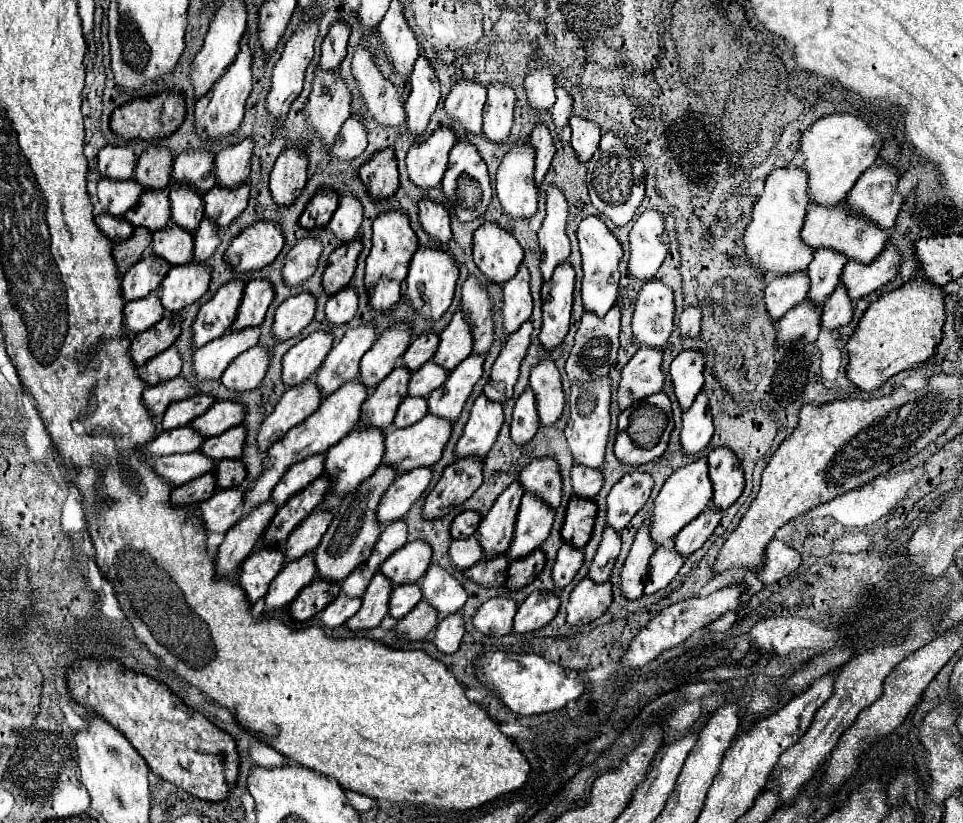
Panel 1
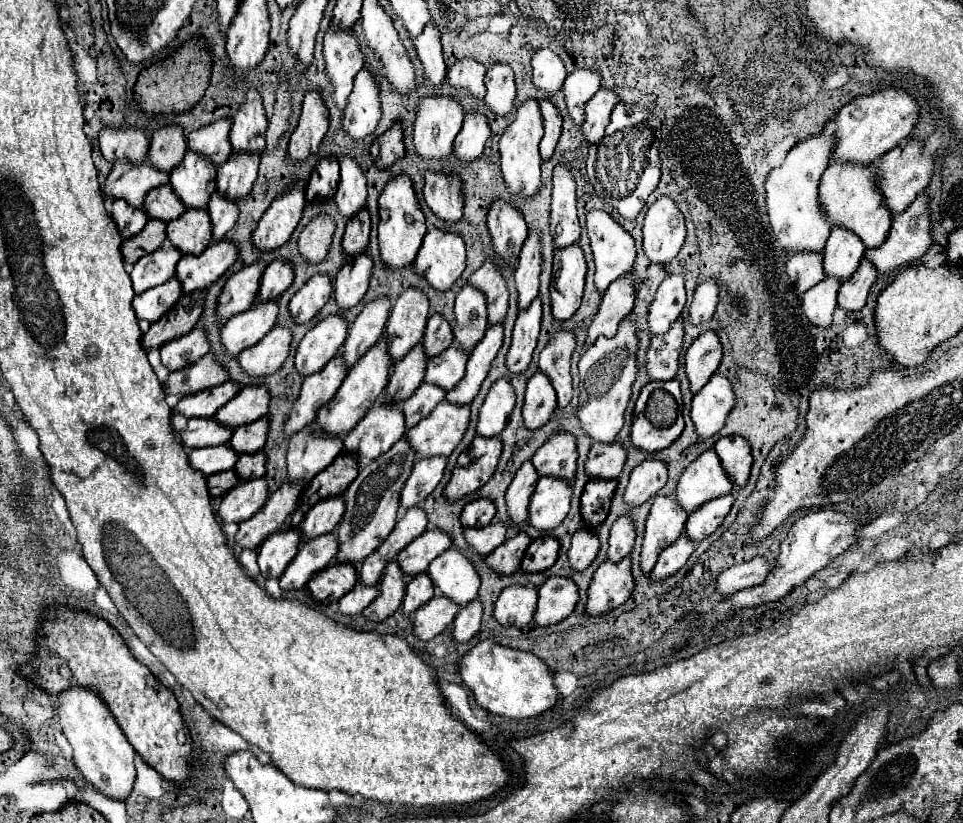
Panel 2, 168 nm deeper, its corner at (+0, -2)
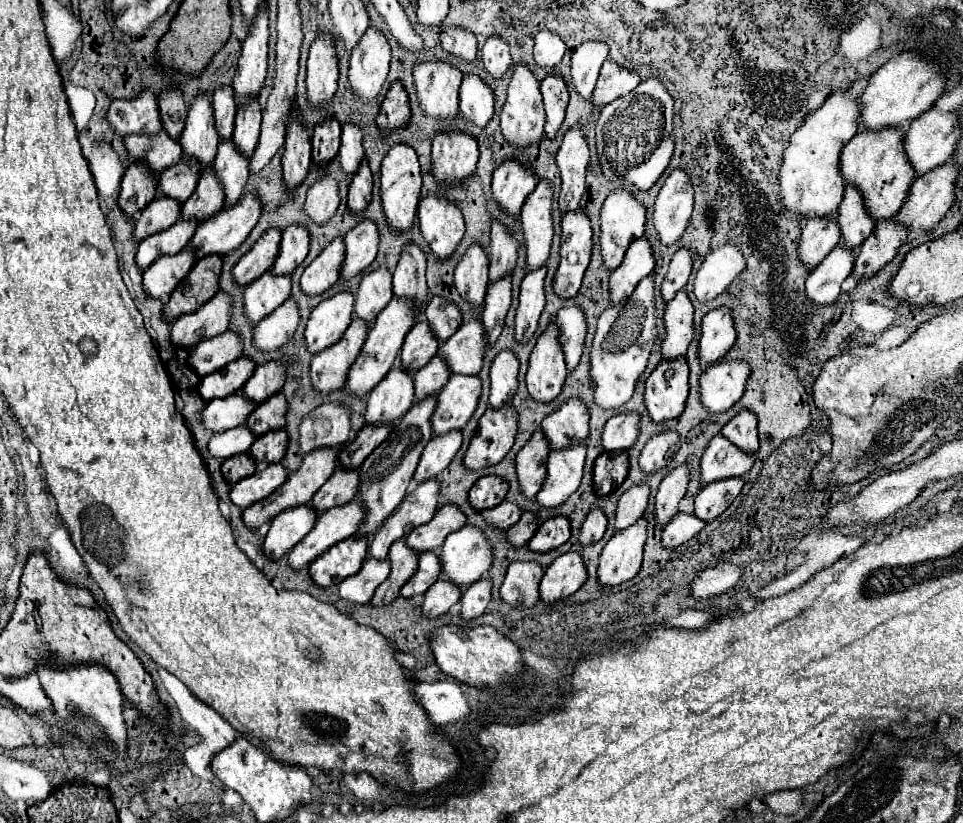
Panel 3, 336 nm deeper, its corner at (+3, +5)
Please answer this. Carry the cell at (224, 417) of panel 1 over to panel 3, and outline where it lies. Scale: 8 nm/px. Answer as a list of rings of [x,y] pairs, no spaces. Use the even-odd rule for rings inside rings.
[[[268,362],[256,366],[254,376],[242,386],[242,396],[254,404],[262,404],[270,396],[282,390],[282,382],[286,378],[286,366],[282,362]]]

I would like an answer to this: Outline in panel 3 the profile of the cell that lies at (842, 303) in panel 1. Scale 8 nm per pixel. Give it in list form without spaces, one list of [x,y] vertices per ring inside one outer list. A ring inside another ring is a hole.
[[[894,220],[878,222],[878,226],[874,226],[874,232],[860,246],[860,254],[854,262],[852,276],[856,280],[872,278],[884,264],[888,264],[896,256],[900,244],[906,238],[908,230],[896,226]]]

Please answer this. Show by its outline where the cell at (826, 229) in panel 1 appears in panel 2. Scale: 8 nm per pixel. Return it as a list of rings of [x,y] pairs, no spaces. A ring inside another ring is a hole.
[[[833,161],[821,177],[819,195],[821,195],[821,205],[833,225],[851,229],[865,241],[869,249],[885,241],[891,229],[891,211],[885,205],[885,199],[877,187],[875,167],[857,165],[857,163],[853,165],[853,161]]]

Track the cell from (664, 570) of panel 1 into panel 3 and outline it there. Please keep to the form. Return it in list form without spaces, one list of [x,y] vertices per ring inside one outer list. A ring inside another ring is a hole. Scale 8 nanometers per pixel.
[[[678,512],[676,518],[670,524],[666,524],[662,530],[662,548],[674,550],[674,548],[682,546],[690,538],[694,538],[704,526],[706,526],[706,522],[702,522],[694,514]]]

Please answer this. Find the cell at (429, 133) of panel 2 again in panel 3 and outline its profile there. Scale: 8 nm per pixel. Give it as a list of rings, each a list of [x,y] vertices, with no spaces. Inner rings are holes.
[[[446,62],[414,66],[414,88],[422,112],[432,120],[446,120],[458,114],[458,90],[462,72]]]

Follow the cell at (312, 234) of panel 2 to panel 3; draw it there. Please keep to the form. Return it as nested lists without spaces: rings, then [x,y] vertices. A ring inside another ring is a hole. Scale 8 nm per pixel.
[[[324,176],[308,190],[308,196],[304,202],[304,212],[310,216],[310,220],[314,224],[322,226],[336,214],[338,204],[340,204],[338,186],[332,178]]]

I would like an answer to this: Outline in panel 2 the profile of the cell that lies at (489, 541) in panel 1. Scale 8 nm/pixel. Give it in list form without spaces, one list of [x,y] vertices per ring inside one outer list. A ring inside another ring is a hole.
[[[525,461],[519,467],[515,479],[511,481],[505,499],[507,499],[507,507],[509,507],[509,517],[515,523],[527,521],[527,517],[529,517],[529,499],[535,491],[537,479],[539,479],[539,475],[537,475],[533,463]]]

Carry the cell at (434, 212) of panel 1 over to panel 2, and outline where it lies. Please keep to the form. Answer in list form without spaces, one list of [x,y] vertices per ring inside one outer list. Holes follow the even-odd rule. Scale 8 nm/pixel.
[[[425,173],[425,201],[431,211],[445,221],[459,221],[463,215],[465,195],[463,195],[463,181],[451,173]]]

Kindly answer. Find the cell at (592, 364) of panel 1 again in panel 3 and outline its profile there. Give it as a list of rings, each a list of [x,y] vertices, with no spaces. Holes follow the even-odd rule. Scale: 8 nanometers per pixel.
[[[638,238],[626,250],[624,262],[610,274],[610,302],[618,306],[634,292],[636,284],[654,270],[652,248],[644,238]]]

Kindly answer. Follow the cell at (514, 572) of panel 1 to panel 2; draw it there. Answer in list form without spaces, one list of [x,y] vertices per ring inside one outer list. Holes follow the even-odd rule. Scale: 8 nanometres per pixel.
[[[537,537],[525,551],[521,569],[527,573],[537,573],[549,569],[557,561],[559,541],[555,537]]]

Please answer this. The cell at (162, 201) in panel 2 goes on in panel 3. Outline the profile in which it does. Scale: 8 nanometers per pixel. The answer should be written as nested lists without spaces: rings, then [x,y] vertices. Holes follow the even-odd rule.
[[[180,160],[176,166],[158,174],[158,194],[174,198],[176,202],[186,202],[198,184],[198,166],[188,160]]]

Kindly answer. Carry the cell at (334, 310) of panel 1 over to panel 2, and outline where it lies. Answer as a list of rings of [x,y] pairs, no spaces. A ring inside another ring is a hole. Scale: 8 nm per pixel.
[[[367,251],[353,255],[341,267],[341,271],[335,277],[335,291],[333,291],[337,305],[341,309],[351,309],[363,299],[369,287],[371,273],[373,273],[373,259],[371,253]]]

